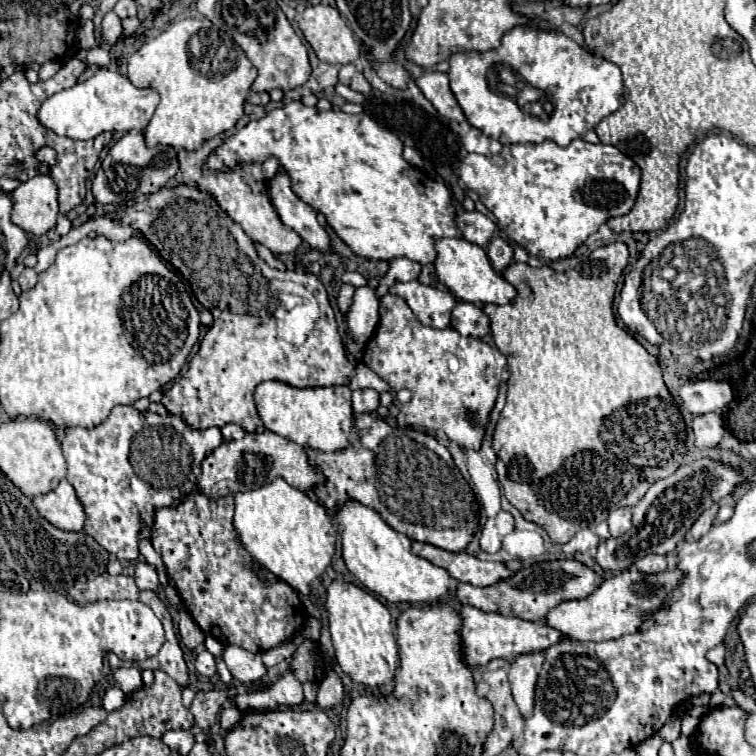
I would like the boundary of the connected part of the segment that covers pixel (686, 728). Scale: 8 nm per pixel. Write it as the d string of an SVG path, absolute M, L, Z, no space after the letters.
M680 713L679 718L681 719L681 734L688 736L693 735L699 724L699 718L692 717L685 713Z

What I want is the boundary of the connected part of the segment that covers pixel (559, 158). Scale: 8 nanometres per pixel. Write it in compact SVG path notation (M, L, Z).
M577 138L565 148L555 142L509 144L493 156L469 154L461 162L459 178L469 190L479 194L479 200L495 214L499 228L511 242L521 244L531 256L539 256L543 260L563 260L569 258L609 218L623 216L633 208L639 192L641 170L615 146L589 144Z

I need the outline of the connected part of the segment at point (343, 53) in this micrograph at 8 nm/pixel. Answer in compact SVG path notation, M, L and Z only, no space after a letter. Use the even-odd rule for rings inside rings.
M317 4L317 6L305 8L303 12L297 14L297 26L299 26L299 30L305 36L305 40L311 44L311 48L315 50L315 54L317 54L317 58L321 62L343 66L343 64L355 62L359 58L359 54L361 54L361 44L355 40L351 28L339 16L339 12L335 8L331 8L331 6Z

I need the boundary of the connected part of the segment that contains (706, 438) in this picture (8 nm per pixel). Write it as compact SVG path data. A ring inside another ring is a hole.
M701 414L693 418L693 432L695 432L695 444L699 448L713 448L723 440L725 424L721 414Z

